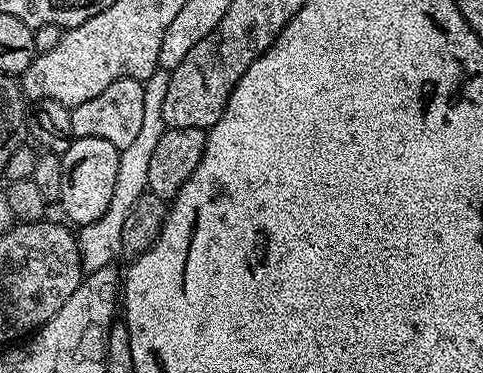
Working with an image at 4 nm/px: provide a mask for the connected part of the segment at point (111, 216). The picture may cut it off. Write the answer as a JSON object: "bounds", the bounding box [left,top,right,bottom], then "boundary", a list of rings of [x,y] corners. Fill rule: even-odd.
{"bounds":[78,72,168,272],"boundary":[[[157,72],[151,74],[144,82],[144,95],[146,96],[146,112],[142,119],[142,128],[138,131],[138,137],[130,143],[130,148],[120,152],[120,167],[118,168],[118,184],[114,184],[114,200],[110,200],[110,208],[106,208],[104,215],[89,226],[81,226],[78,230],[78,241],[82,255],[82,265],[85,271],[91,272],[103,266],[113,265],[115,254],[121,253],[122,224],[126,224],[126,216],[130,208],[139,198],[146,193],[148,181],[146,172],[150,168],[150,160],[154,156],[154,148],[158,140],[162,140],[166,129],[162,120],[162,100],[166,100],[166,88],[168,87],[168,74]]]}

